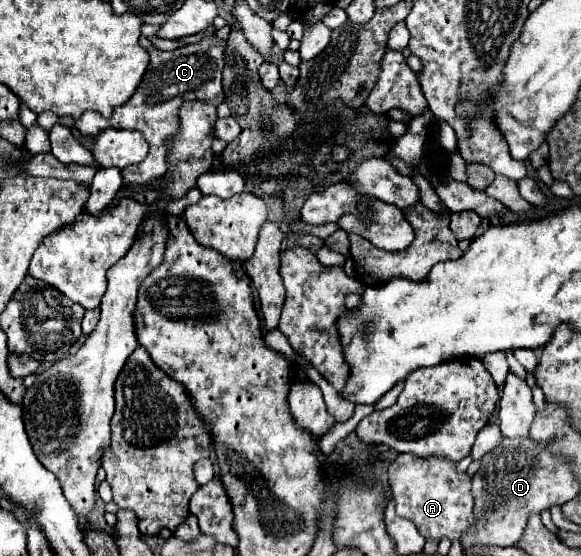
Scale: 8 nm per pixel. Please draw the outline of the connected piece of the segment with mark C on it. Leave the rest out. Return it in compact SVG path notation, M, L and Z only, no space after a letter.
M213 35L209 39L203 39L201 43L185 45L181 49L175 49L175 51L169 51L169 53L159 51L145 37L139 39L139 45L149 53L149 67L147 67L143 81L139 83L137 91L133 93L133 97L127 103L115 107L109 121L105 117L97 115L95 111L85 111L85 115L81 115L81 119L75 121L75 127L83 135L89 135L89 137L99 135L107 127L137 129L139 133L143 133L147 143L149 143L149 155L143 163L125 167L125 181L145 185L151 179L167 173L167 155L169 155L167 145L179 133L181 101L203 101L203 103L209 103L209 105L215 105L215 107L219 103L223 103L221 73L223 73L225 43L219 37Z

